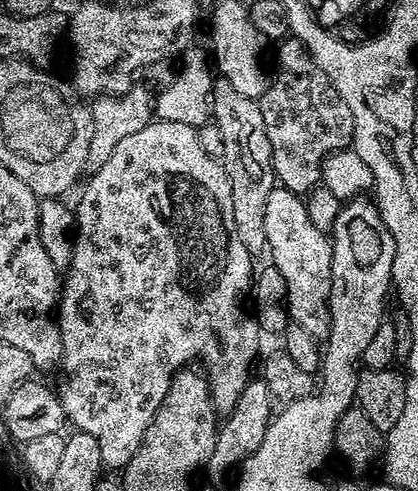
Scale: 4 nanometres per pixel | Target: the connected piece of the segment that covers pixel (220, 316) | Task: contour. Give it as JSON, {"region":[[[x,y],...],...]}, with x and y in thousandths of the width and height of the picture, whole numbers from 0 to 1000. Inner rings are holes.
{"region":[[[366,244],[356,248],[349,261],[340,261],[340,269],[318,269],[313,277],[301,277],[301,285],[289,285],[273,301],[273,310],[263,310],[263,318],[254,326],[254,334],[244,334],[232,346],[218,348],[215,360],[220,365],[211,371],[211,381],[201,387],[201,397],[191,403],[191,413],[179,413],[177,420],[177,491],[172,495],[172,527],[158,546],[156,562],[148,566],[148,589],[139,599],[139,654],[144,658],[144,682],[148,684],[148,717],[153,719],[144,729],[141,752],[153,754],[153,772],[146,774],[144,786],[139,784],[139,800],[144,807],[144,821],[153,833],[156,853],[165,862],[172,859],[184,878],[194,884],[213,884],[225,888],[225,896],[234,896],[234,921],[244,921],[244,937],[239,939],[242,951],[285,959],[309,937],[321,929],[321,921],[330,921],[330,912],[344,894],[349,872],[359,872],[359,855],[368,855],[368,839],[378,839],[378,831],[397,815],[397,798],[411,780],[411,768],[426,756],[443,752],[452,741],[471,729],[481,737],[476,743],[483,747],[486,760],[498,774],[498,788],[507,800],[507,821],[517,825],[519,837],[543,839],[560,831],[560,823],[569,823],[569,807],[579,807],[579,790],[589,790],[589,782],[598,776],[598,764],[605,760],[603,735],[615,729],[624,719],[622,688],[627,690],[627,674],[622,662],[610,652],[605,633],[584,625],[584,607],[596,605],[598,585],[608,572],[608,519],[589,505],[589,497],[579,497],[579,489],[569,489],[569,473],[560,473],[560,407],[550,407],[550,367],[541,358],[533,336],[519,324],[493,318],[493,310],[483,310],[483,299],[474,295],[474,277],[469,275],[469,259],[447,257],[445,253],[416,253],[414,248],[388,248]]]}

